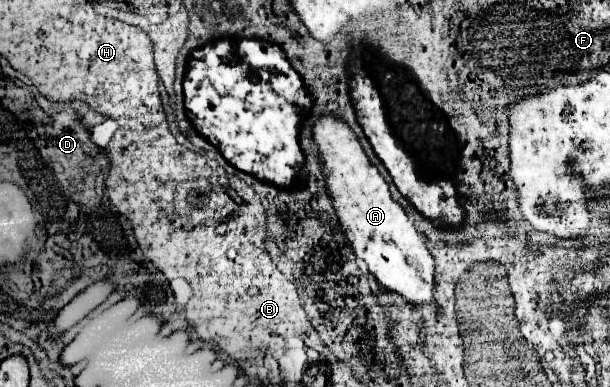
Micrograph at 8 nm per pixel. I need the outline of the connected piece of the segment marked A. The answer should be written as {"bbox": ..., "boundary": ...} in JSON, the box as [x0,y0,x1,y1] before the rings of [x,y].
{"bbox":[313,115,441,313],"boundary":[[[327,115],[315,123],[313,139],[319,145],[321,161],[329,175],[329,195],[337,209],[341,227],[355,249],[355,255],[365,261],[369,273],[387,291],[401,295],[413,307],[433,305],[435,313],[439,313],[441,307],[433,297],[435,259],[403,207],[391,199],[387,183],[363,153],[361,143],[349,125]]]}

